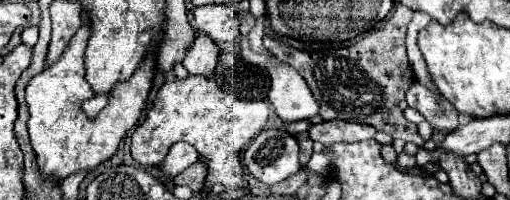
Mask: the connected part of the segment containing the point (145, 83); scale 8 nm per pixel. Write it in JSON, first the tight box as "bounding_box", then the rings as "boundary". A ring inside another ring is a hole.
{"bounding_box":[27,16,155,184],"boundary":[[[83,16],[83,26],[71,38],[71,44],[65,48],[63,56],[51,68],[35,76],[27,86],[27,104],[29,104],[27,128],[31,146],[37,156],[37,166],[43,178],[51,178],[53,182],[59,184],[79,170],[87,172],[95,170],[99,164],[103,164],[117,152],[121,138],[127,134],[129,128],[133,128],[133,124],[141,116],[155,70],[155,60],[143,62],[137,68],[135,76],[131,76],[131,82],[123,82],[113,88],[109,106],[103,108],[95,120],[89,120],[81,112],[81,100],[93,96],[91,86],[85,82],[85,66],[83,66],[87,36],[89,36],[87,16]]]}

